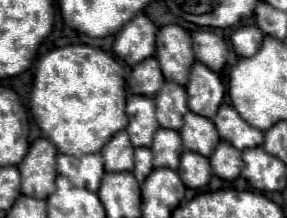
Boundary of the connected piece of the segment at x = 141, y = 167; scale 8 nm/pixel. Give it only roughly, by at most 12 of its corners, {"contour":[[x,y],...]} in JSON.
{"contour":[[136,149],[134,177],[142,183],[152,171],[152,151]]}

